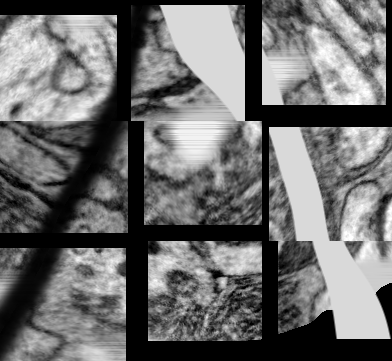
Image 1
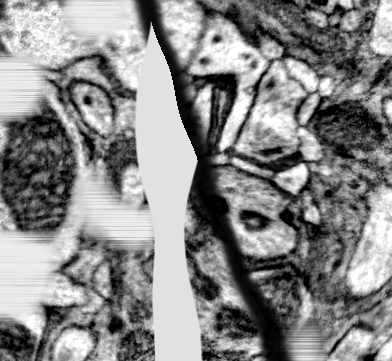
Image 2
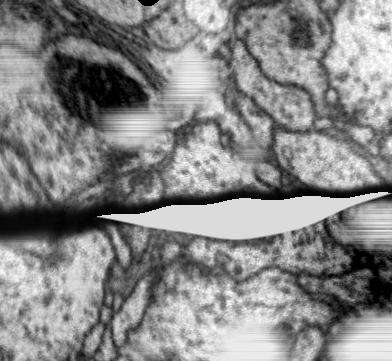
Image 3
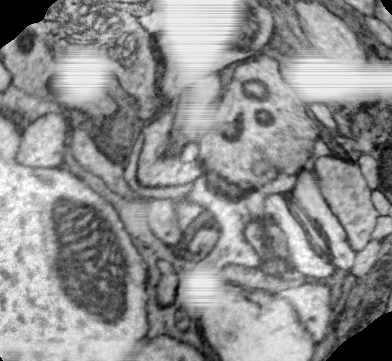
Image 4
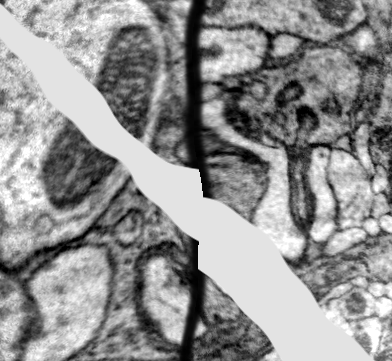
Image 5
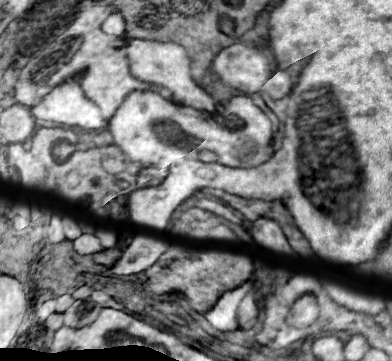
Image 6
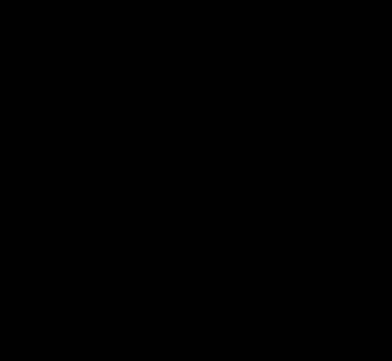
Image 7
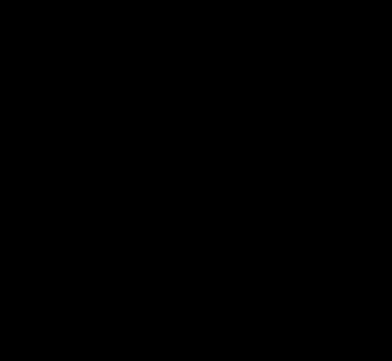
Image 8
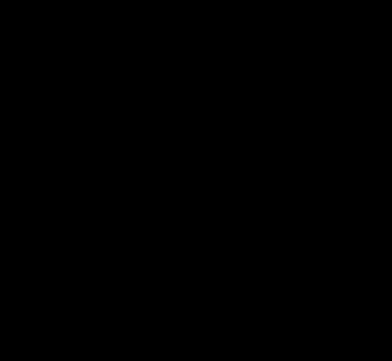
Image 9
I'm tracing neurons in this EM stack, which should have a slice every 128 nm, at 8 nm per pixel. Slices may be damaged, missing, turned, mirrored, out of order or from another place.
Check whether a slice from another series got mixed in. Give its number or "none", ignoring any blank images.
3

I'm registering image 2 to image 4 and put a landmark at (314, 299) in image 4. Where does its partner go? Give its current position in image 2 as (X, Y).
(220, 46)

